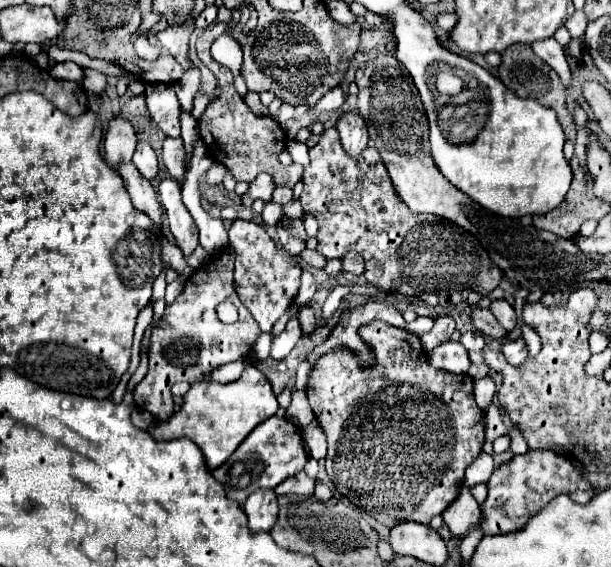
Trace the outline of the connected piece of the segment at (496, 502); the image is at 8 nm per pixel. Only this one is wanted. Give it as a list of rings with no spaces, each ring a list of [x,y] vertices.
[[[527,450],[521,456],[513,456],[511,462],[501,464],[487,482],[489,494],[481,508],[485,520],[485,534],[507,534],[523,528],[527,520],[541,512],[551,498],[559,494],[569,494],[573,502],[585,504],[595,496],[595,490],[585,482],[573,462],[565,456],[559,456],[553,450]]]

